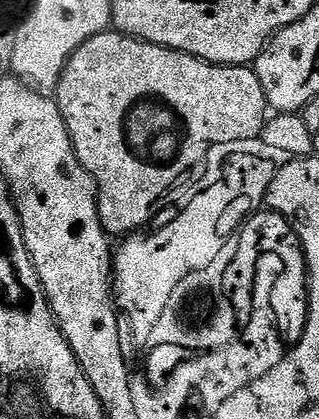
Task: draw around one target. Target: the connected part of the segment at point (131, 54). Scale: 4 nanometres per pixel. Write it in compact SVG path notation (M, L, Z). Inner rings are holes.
M106 32L97 34L91 40L87 40L82 46L75 51L65 63L65 71L59 80L55 91L55 101L61 110L63 120L67 124L67 132L73 141L73 147L77 153L77 159L83 164L83 168L87 168L87 172L93 178L93 183L97 186L97 215L103 224L105 233L110 236L129 236L134 232L140 231L149 221L156 219L157 208L161 207L166 195L169 195L169 182L173 180L169 172L163 172L161 168L155 168L155 162L151 158L159 156L155 150L155 142L151 142L149 132L151 126L149 122L159 122L161 118L161 104L171 104L173 108L169 108L171 112L175 112L175 118L181 118L183 122L266 122L267 121L267 103L265 101L265 93L263 92L263 84L259 84L259 76L256 69L249 66L217 66L214 62L205 62L202 58L196 58L194 54L184 54L178 50L172 50L166 46L156 46L150 42L141 42L137 38L129 38L120 32ZM137 152L151 152L151 156L147 158L145 154L145 162L143 162L143 154L141 154L141 162L139 162L139 154Z

